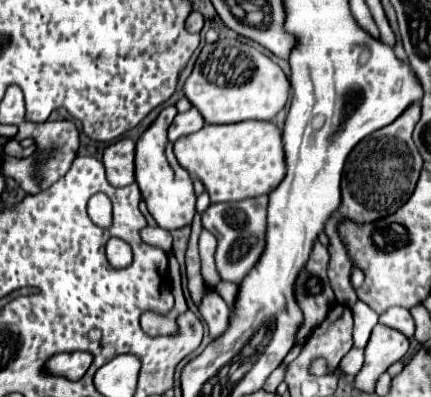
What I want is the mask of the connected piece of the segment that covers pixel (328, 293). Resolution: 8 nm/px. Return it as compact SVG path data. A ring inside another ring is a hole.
M316 242L308 264L302 268L296 280L296 300L304 312L304 322L306 322L296 336L298 346L308 340L316 324L320 324L328 316L330 308L336 306L336 298L326 276L326 264L322 260L318 262L314 260L316 252L322 252L320 242Z

